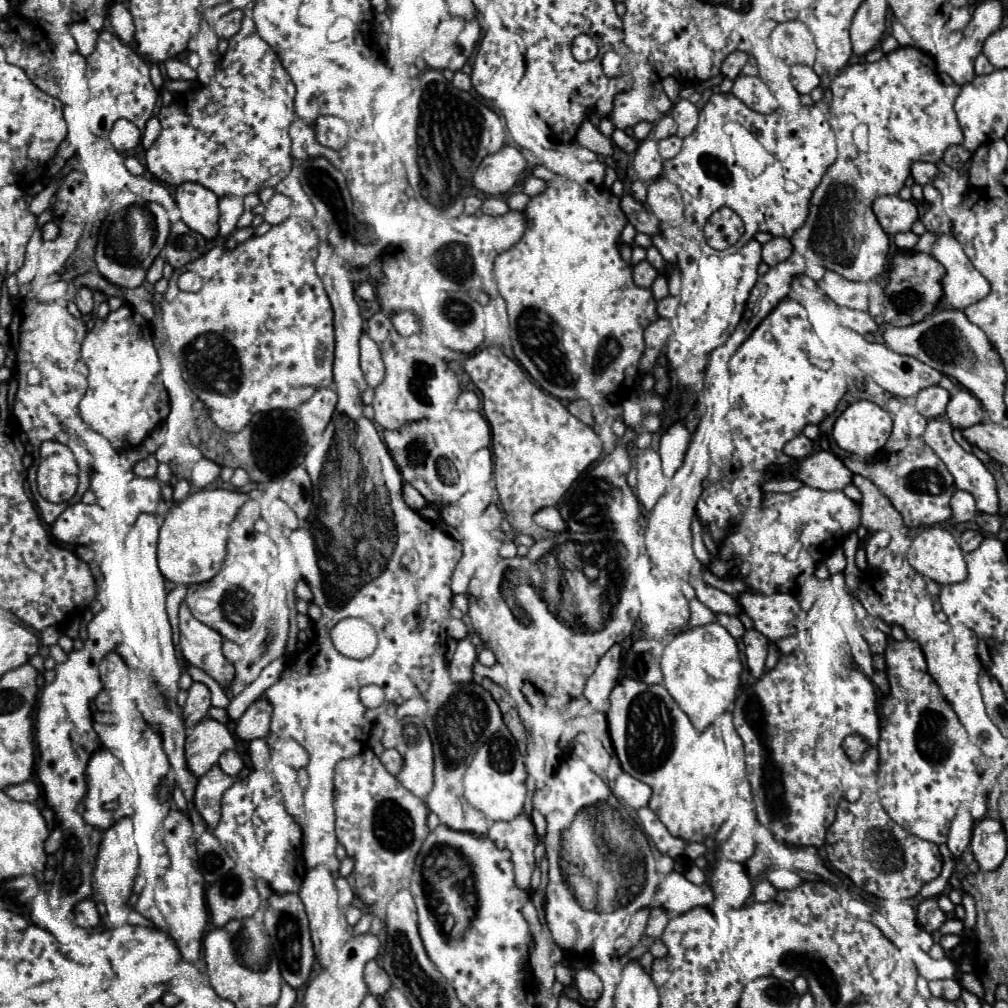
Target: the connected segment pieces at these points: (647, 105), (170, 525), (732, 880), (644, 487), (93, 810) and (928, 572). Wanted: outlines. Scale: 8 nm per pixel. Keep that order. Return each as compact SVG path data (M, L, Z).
M628 89L624 93L618 93L614 97L614 107L608 115L608 119L614 123L616 129L634 127L640 121L656 121L658 111L654 103L634 89Z
M202 489L190 493L186 499L178 501L166 515L160 527L158 543L158 567L162 575L172 583L196 585L210 581L226 557L228 527L236 517L238 509L246 499L258 499L260 491L250 491L248 495L226 489Z
M716 861L712 865L708 883L714 895L734 909L742 907L752 893L752 883L748 879L746 867L734 861Z
M652 449L640 451L636 459L636 471L638 471L636 497L646 511L652 511L652 507L656 505L668 483L660 467L660 455Z
M102 747L96 753L92 753L86 767L86 785L88 785L88 793L84 799L86 823L98 829L108 829L116 821L110 811L102 809L102 805L118 801L128 791L124 789L126 779L124 775L126 773L120 761L108 749Z
M940 527L922 529L908 551L908 563L924 577L948 585L966 579L966 561L954 535Z

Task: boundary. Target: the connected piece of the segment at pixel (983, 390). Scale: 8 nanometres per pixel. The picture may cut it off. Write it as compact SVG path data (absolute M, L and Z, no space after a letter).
M938 309L930 313L924 321L896 329L890 327L884 331L884 341L886 345L900 353L900 355L910 355L932 369L940 371L942 375L948 375L956 379L960 385L964 385L972 395L976 395L982 401L982 407L986 409L988 417L994 423L1002 423L1006 417L1006 405L1004 405L1004 383L1006 383L1006 371L1002 361L990 359L992 345L988 343L984 331L976 325L972 325L962 311L952 311L952 309Z

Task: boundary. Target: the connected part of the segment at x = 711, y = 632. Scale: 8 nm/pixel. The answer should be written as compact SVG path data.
M720 623L690 627L676 633L662 653L664 687L690 717L696 729L706 729L734 703L743 668L736 639Z

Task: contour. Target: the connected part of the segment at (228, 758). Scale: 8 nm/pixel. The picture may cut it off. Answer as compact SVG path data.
M224 751L220 755L220 761L218 761L218 767L226 773L226 775L238 775L238 771L242 769L242 759L238 757L236 751Z

